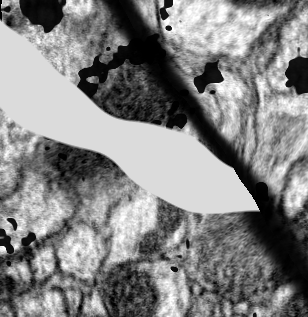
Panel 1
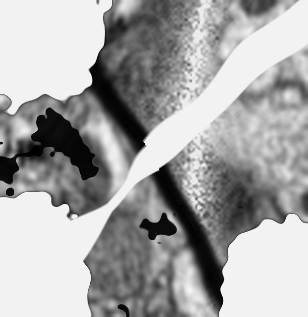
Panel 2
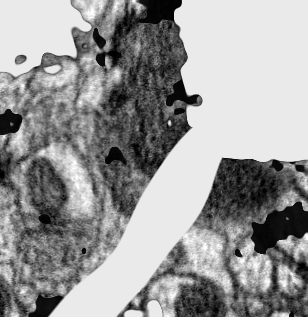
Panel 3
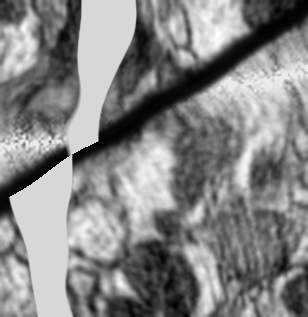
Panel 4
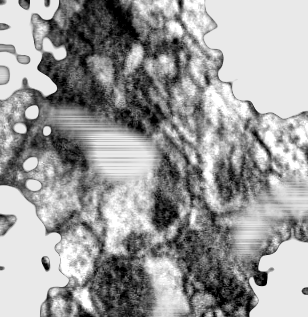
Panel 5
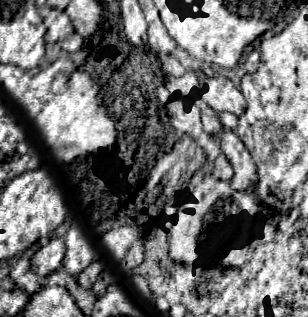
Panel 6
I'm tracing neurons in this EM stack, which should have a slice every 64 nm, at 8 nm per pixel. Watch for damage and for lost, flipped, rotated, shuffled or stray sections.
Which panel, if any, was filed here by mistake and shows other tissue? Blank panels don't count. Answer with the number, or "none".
none

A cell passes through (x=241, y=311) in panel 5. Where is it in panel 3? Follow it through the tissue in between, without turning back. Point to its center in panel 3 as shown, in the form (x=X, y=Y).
(x=26, y=294)

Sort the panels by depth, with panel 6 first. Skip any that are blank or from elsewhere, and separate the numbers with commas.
6, 3, 2, 1, 4, 5

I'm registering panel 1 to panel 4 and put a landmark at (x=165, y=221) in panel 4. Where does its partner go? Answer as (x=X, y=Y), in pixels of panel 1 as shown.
(x=144, y=242)

